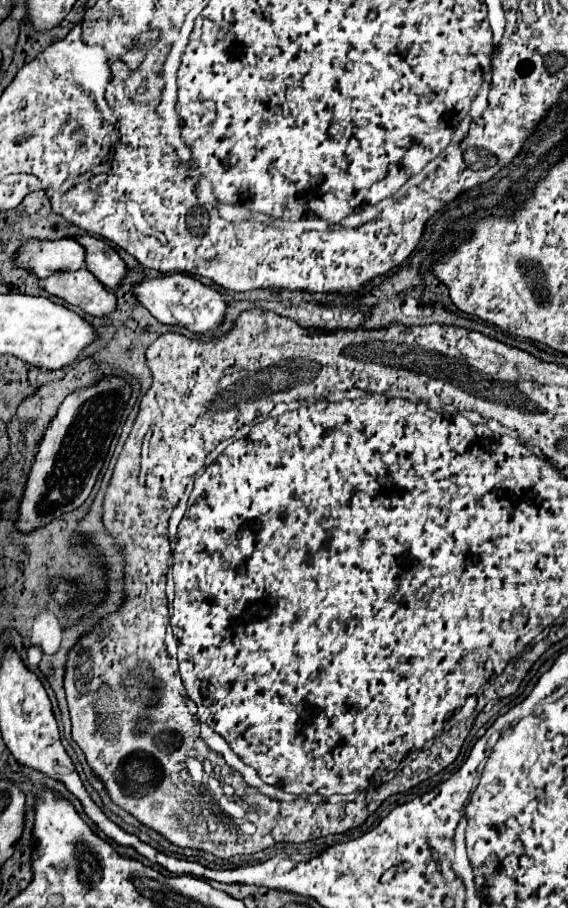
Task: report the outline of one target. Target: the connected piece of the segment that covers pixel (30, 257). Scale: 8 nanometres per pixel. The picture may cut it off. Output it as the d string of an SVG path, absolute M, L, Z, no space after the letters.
M73 238L63 240L29 240L21 246L17 264L31 270L39 278L51 276L63 270L85 268L85 252Z

